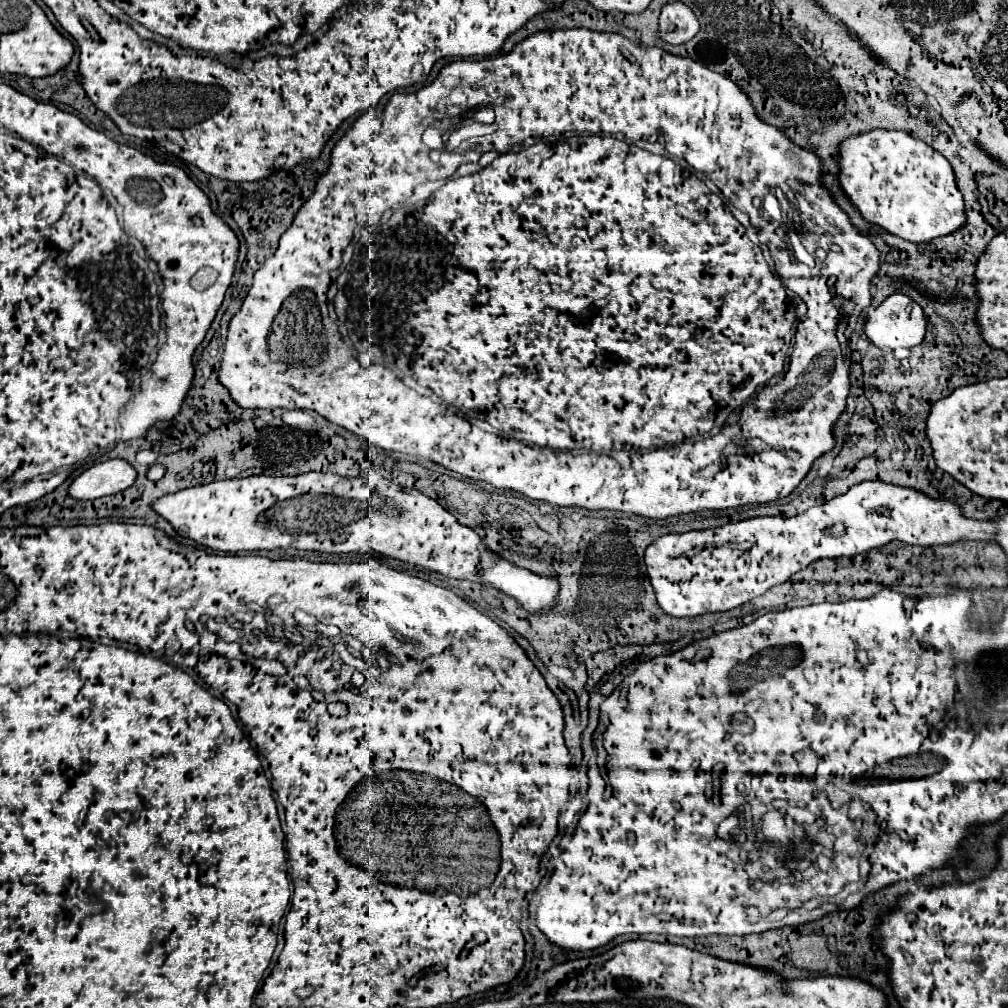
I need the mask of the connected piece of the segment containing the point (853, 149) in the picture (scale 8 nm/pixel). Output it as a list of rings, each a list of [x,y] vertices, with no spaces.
[[[870,130],[866,134],[844,140],[840,144],[840,184],[868,222],[878,224],[890,234],[910,242],[930,242],[934,238],[948,236],[960,230],[960,224],[966,224],[964,198],[954,184],[954,170],[950,162],[940,152],[906,132]]]

